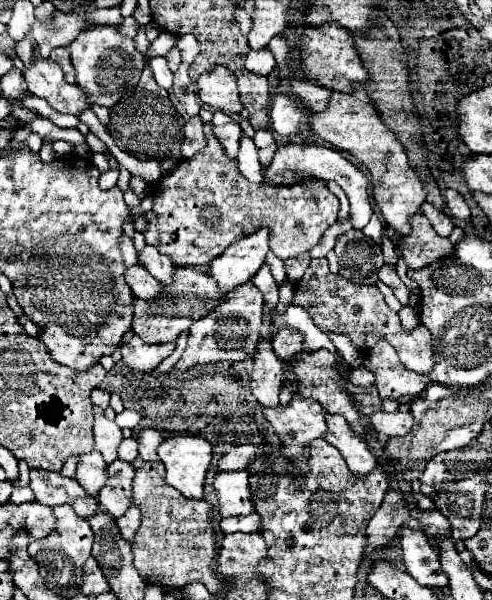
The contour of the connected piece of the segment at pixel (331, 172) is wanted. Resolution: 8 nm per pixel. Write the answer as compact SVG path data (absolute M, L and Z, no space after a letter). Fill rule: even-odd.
M289 144L281 146L273 158L273 164L269 170L265 170L265 182L269 180L271 186L291 186L295 182L301 182L305 178L315 178L315 180L333 180L337 182L343 192L349 198L351 210L349 210L349 220L355 230L363 230L373 214L371 202L369 202L369 178L365 172L361 172L357 166L353 166L343 154L331 148L323 146L299 146L299 144Z

